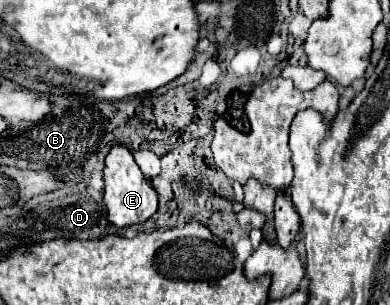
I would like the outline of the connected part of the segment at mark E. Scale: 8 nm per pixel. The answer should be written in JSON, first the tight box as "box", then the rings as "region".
{"box":[103,145,157,227],"region":[[[113,145],[103,169],[103,201],[107,207],[107,221],[115,227],[129,227],[135,223],[145,223],[157,211],[157,193],[151,187],[151,181],[145,179],[141,169],[137,167],[133,153],[127,147]]]}

